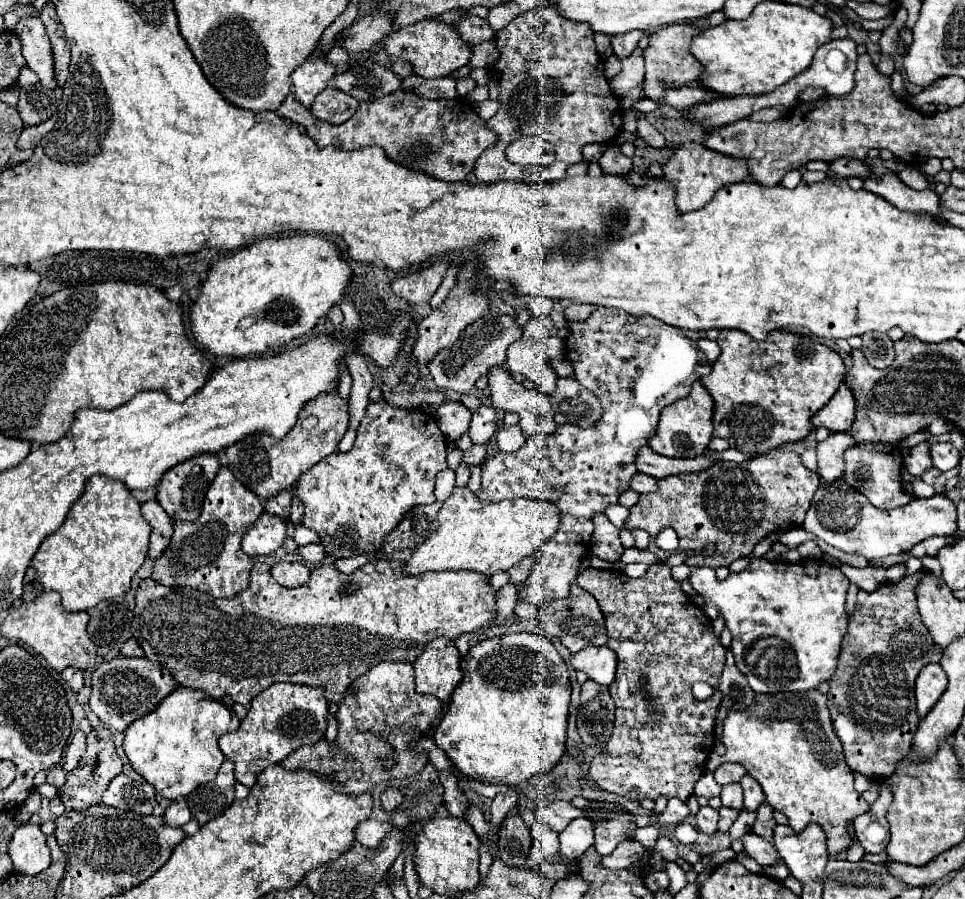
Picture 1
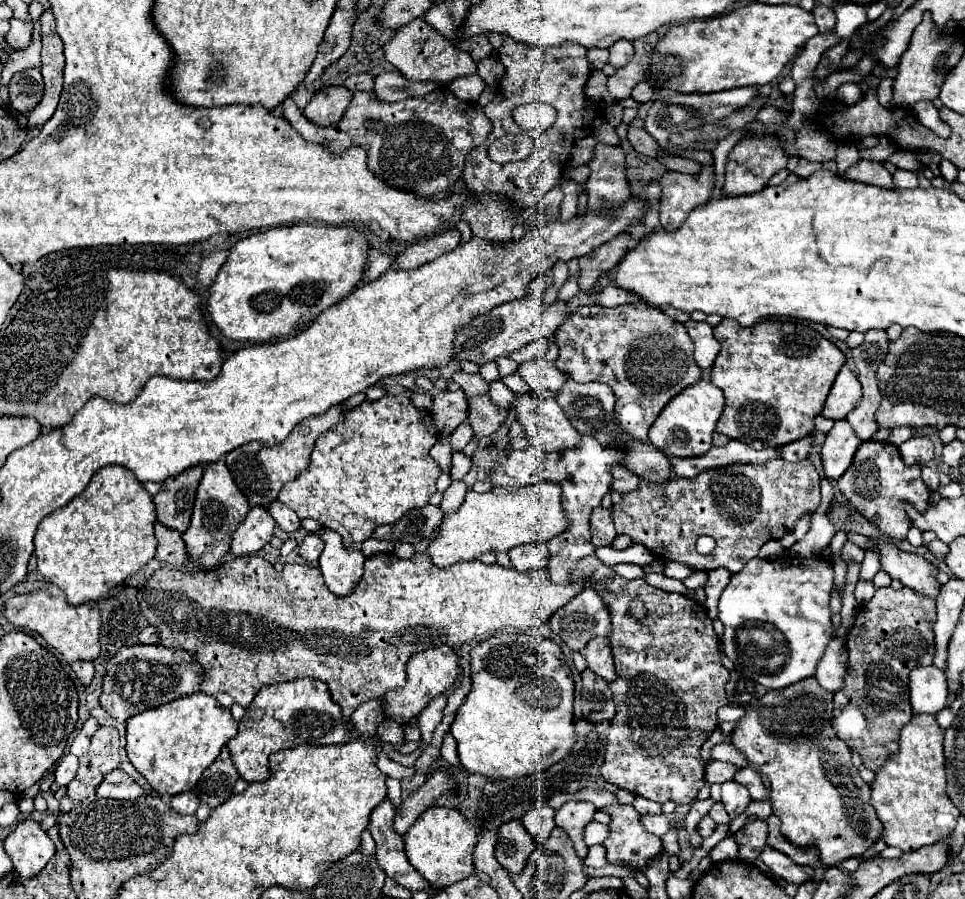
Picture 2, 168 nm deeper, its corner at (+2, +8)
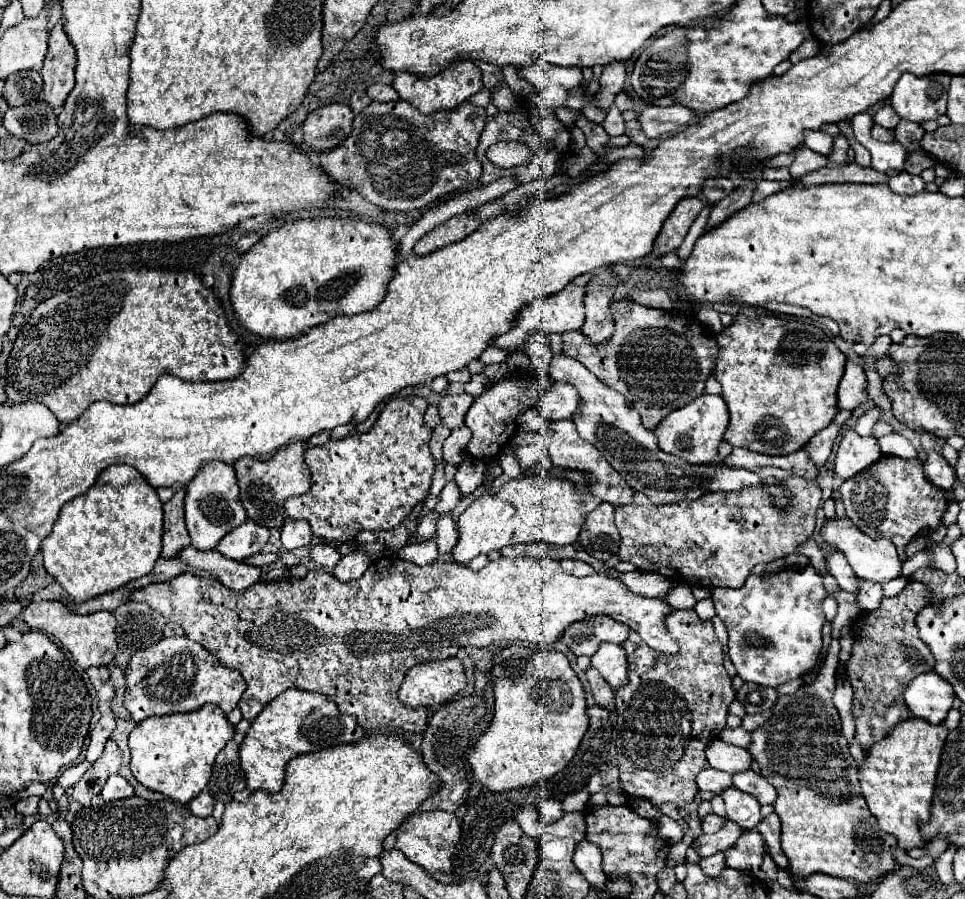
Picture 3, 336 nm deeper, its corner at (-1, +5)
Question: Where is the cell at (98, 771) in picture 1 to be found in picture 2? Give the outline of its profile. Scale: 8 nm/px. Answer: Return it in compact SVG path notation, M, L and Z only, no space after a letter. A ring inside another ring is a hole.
M101 726L91 740L91 750L79 758L79 770L67 786L67 796L75 802L87 800L113 768L119 768L119 734L115 728Z

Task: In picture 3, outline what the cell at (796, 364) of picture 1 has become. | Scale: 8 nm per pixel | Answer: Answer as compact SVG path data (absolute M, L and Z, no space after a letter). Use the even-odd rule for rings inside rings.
M736 317L732 321L732 325L728 325L726 329L722 329L716 335L716 343L718 343L718 361L716 361L716 369L714 369L714 377L716 381L722 385L722 397L728 405L730 411L730 423L728 429L724 433L724 441L728 441L732 447L744 447L750 451L758 451L758 453L766 453L766 455L788 455L794 453L798 449L802 449L820 429L828 427L834 419L834 415L838 413L836 409L836 387L840 383L840 377L844 373L844 365L846 365L846 355L832 343L832 339L818 327L810 325L810 323L800 323L800 321L782 321L778 317L760 317L760 319L748 319L748 317Z

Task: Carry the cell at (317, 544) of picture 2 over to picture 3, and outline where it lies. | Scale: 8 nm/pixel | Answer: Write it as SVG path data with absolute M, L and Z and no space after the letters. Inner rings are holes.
M318 543L318 545L314 545L314 547L310 549L310 559L312 559L316 565L324 567L326 571L332 571L334 565L338 563L338 559L340 559L340 553L338 553L336 547L330 545L330 543Z

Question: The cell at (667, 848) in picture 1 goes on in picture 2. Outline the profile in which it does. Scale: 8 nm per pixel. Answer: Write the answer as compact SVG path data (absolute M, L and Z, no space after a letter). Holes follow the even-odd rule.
M611 804L605 806L603 812L611 816L609 822L609 836L605 838L605 856L609 864L627 864L633 870L645 870L647 864L663 854L663 844L661 838L647 832L640 823L640 815L635 811L632 805ZM639 824L639 826L637 826Z

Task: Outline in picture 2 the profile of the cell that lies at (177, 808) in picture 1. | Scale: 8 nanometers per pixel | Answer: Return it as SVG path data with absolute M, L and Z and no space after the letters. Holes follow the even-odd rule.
M181 792L171 798L171 806L179 814L195 814L195 810L199 808L199 798L193 792Z

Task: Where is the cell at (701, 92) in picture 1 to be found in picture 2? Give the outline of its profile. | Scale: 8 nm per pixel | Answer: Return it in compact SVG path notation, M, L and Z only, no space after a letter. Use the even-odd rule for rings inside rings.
M639 82L635 88L633 88L633 92L631 92L631 98L633 100L637 100L637 102L649 102L651 98L653 98L653 86L649 86L647 82Z

